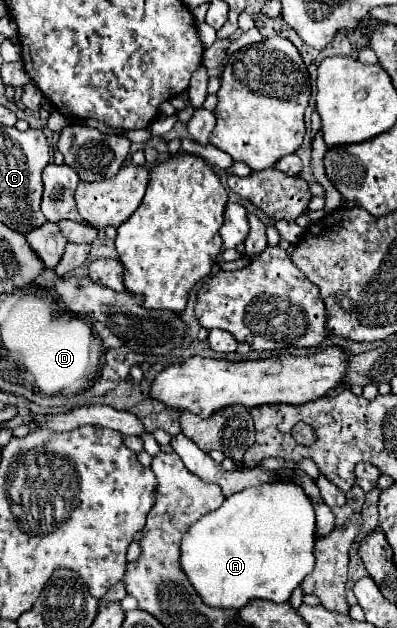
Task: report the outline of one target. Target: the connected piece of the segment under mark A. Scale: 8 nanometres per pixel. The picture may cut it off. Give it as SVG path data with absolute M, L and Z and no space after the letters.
M275 482L237 492L195 524L189 526L181 540L181 570L189 578L195 592L211 608L241 610L251 600L287 602L291 592L315 566L315 512L305 492L293 482Z

